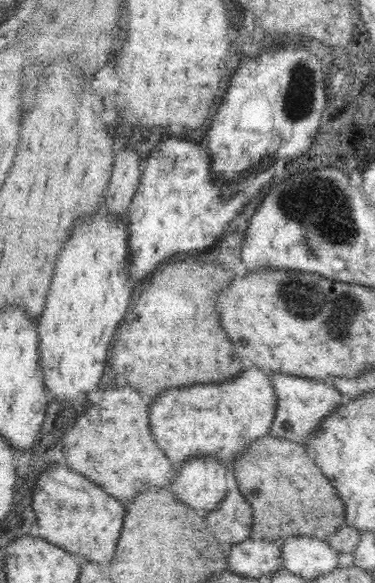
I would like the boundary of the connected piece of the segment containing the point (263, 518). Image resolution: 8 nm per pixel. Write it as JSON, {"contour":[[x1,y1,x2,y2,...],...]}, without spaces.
{"contour":[[271,433,249,443,250,447,233,461,229,474,235,478,238,489,252,508,253,530,250,537,269,542,283,543,290,536,302,536,329,542,330,537,345,525,345,505,336,488,322,475,316,462,308,457,305,447,286,438,277,438]]}

